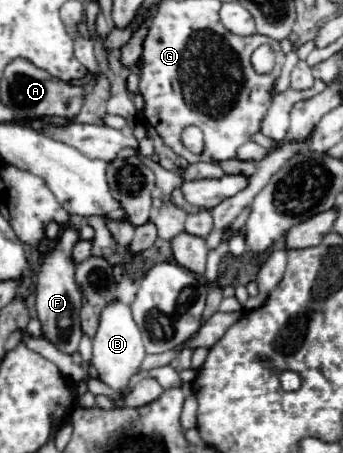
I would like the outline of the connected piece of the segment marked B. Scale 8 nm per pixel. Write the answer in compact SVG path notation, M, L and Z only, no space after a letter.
M121 301L107 305L101 313L99 331L93 339L91 363L97 369L97 379L115 391L123 391L129 385L131 377L141 369L143 359L145 359L145 347L141 341L141 333L131 317L131 309Z

